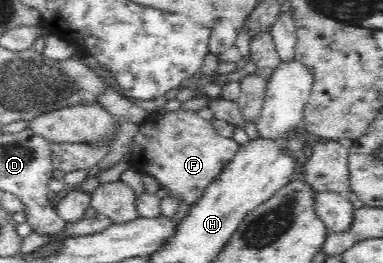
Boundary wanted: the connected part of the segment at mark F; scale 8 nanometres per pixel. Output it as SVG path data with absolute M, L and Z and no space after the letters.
M162 112L161 120L157 124L142 124L133 136L133 149L129 153L132 155L130 163L135 170L141 171L143 175L152 175L157 179L160 187L164 187L177 198L182 198L190 207L203 196L205 188L216 181L223 168L231 162L240 150L241 146L231 138L224 138L214 130L213 124L209 120L203 120L197 112Z

